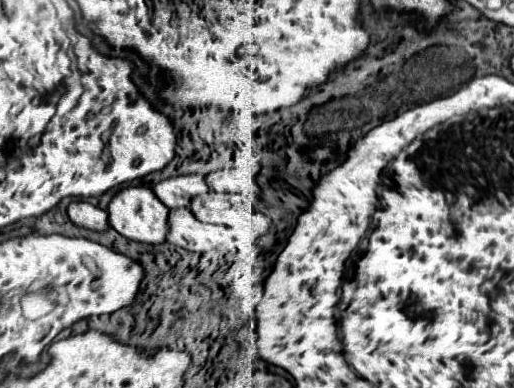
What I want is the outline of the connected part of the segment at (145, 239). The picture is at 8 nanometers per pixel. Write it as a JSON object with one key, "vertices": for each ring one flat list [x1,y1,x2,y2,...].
{"vertices":[[130,186,120,190,110,206,108,206,108,222,114,224,114,230,128,240,142,242,142,244,162,244,168,234,168,216,170,208,166,208,156,194,146,186]]}

